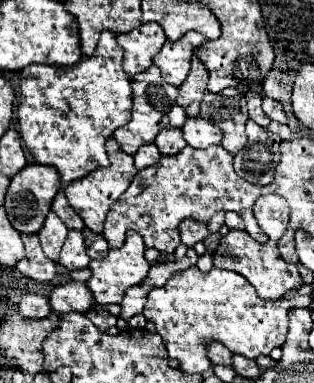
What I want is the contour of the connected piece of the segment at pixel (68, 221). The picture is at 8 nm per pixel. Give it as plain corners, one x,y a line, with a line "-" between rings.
59,191
59,195
55,197
55,201
53,201
53,207
51,207
53,211
55,211
55,215
67,225
67,229
79,229
79,231
83,231
83,221
81,221
81,217
69,207
69,203
67,203
67,199
63,197
63,191

